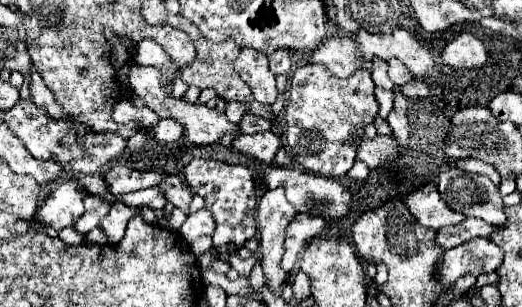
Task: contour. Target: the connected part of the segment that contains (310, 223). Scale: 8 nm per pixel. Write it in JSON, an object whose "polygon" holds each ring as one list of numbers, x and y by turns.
{"polygon":[[300,213,292,219,292,223,288,225,286,229,286,251,284,251,284,257,280,261,280,267,286,271,286,273,292,273,292,269,296,267,296,257,302,253,302,249,306,247,306,243,310,239,316,239,322,231,328,229,328,223,330,219,322,219,322,215,306,215,306,213]]}

